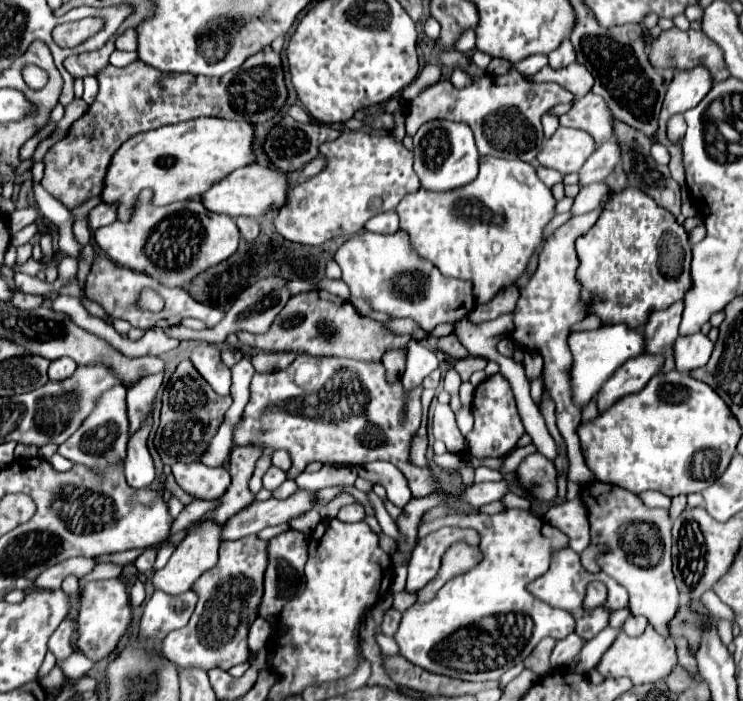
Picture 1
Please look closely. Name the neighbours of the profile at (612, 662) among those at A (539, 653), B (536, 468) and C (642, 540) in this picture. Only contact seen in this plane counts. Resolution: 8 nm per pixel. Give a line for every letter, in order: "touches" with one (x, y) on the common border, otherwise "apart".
A: apart
B: apart
C: touches (658, 632)

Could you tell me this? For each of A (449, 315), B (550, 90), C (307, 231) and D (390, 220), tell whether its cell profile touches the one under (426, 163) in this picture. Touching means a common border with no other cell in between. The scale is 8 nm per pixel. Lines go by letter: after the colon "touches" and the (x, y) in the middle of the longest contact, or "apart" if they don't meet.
A: apart
B: touches (456, 121)
C: touches (414, 170)
D: apart

